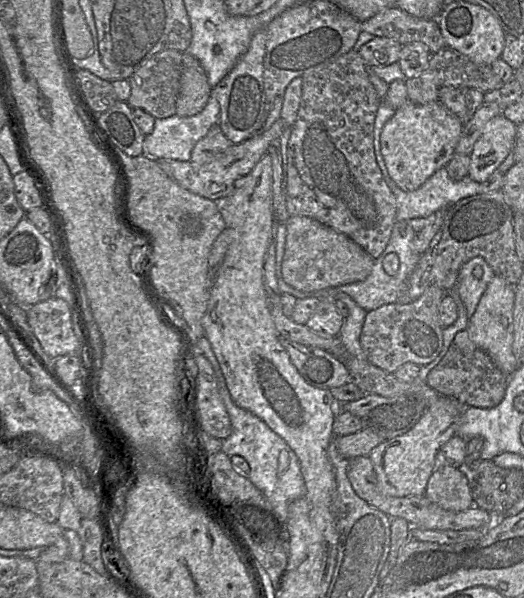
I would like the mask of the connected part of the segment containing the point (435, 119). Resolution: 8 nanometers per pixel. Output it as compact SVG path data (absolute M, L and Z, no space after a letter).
M407 100L385 123L380 134L380 150L388 174L404 191L418 189L455 154L463 124L439 101L415 104Z

